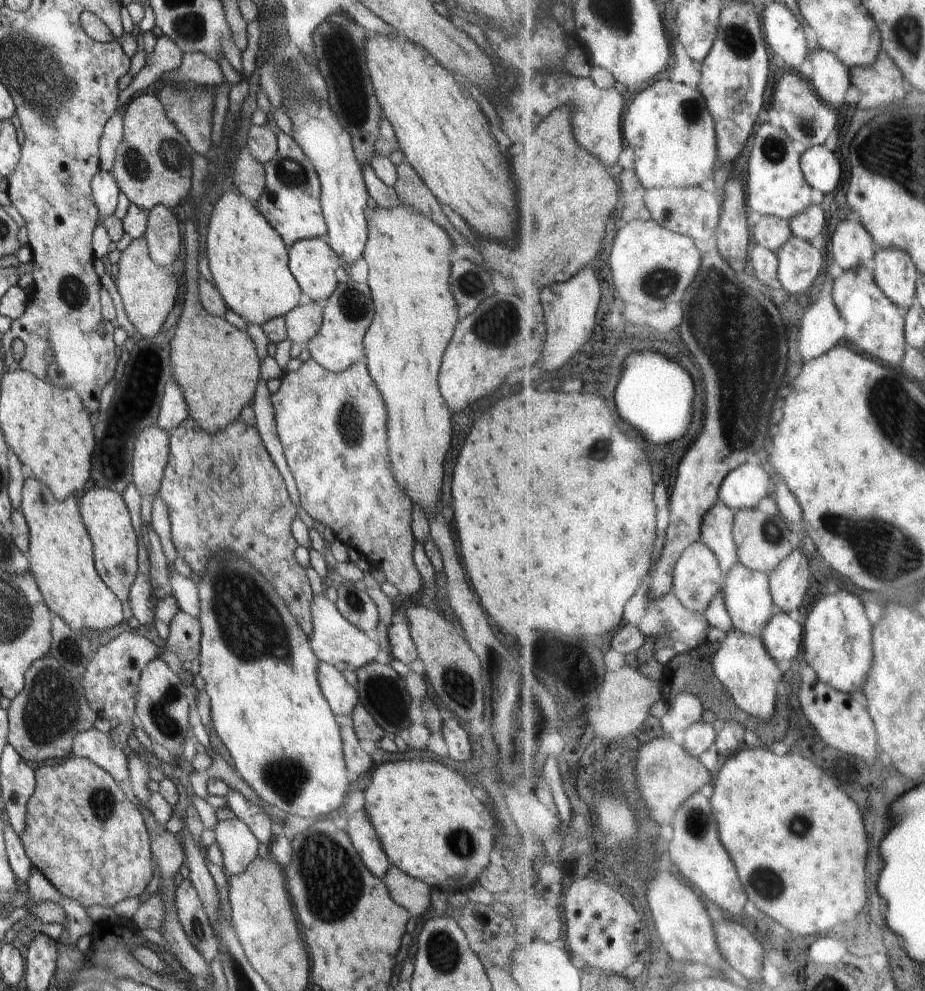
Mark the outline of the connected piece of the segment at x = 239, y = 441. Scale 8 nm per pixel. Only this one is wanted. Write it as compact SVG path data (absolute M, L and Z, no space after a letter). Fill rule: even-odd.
M188 418L169 432L169 459L164 469L158 496L166 503L171 522L172 544L182 560L196 574L194 580L204 574L210 552L216 552L220 546L242 554L252 562L268 582L276 588L280 598L292 610L294 620L304 630L308 640L312 638L312 588L306 570L296 561L294 550L299 545L292 536L291 524L297 510L286 490L284 479L276 468L275 462L266 450L258 431L244 421L235 420L232 424L214 434L206 432L192 418Z

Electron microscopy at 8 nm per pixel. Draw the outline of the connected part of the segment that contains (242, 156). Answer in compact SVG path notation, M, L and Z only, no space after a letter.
M245 148L234 160L232 172L234 172L234 185L238 192L252 203L256 203L260 196L263 196L266 187L263 166L254 160Z

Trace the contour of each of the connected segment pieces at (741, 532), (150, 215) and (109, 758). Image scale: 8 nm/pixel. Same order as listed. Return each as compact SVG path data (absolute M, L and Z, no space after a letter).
M759 508L737 511L734 538L736 538L736 544L739 546L740 560L750 570L771 574L794 552L792 530L786 524L786 520L782 516L770 516Z
M163 205L147 212L147 230L143 240L149 247L152 262L160 267L168 267L178 259L182 240L180 226L174 214Z
M94 726L86 732L76 734L72 753L84 757L103 768L123 791L130 791L128 760L120 747L117 747L108 733L99 732Z

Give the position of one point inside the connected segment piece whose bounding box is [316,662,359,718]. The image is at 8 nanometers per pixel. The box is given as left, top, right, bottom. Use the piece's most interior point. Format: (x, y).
(341, 697)

